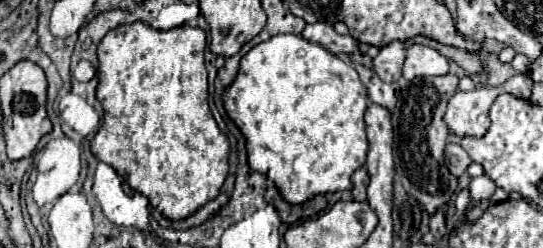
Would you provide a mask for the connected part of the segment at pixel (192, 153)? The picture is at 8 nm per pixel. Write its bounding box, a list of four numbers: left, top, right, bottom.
[91,22,229,220]

